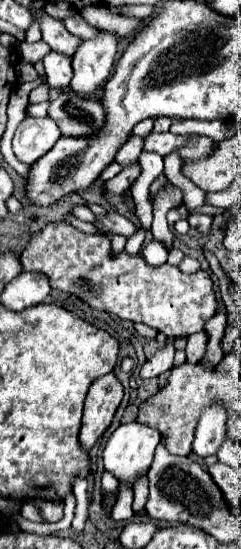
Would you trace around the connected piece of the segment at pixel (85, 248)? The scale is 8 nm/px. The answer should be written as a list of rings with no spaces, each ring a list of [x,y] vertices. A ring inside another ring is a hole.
[[[49,222],[43,230],[31,234],[19,260],[21,260],[23,270],[45,274],[49,278],[51,288],[81,298],[93,310],[115,314],[131,322],[143,322],[155,328],[157,332],[163,332],[167,338],[191,336],[195,332],[201,332],[203,324],[217,312],[217,298],[213,292],[213,282],[207,272],[199,270],[195,274],[185,274],[177,266],[171,266],[171,264],[149,266],[141,254],[131,256],[125,250],[113,252],[109,236],[85,234],[65,222]]]

